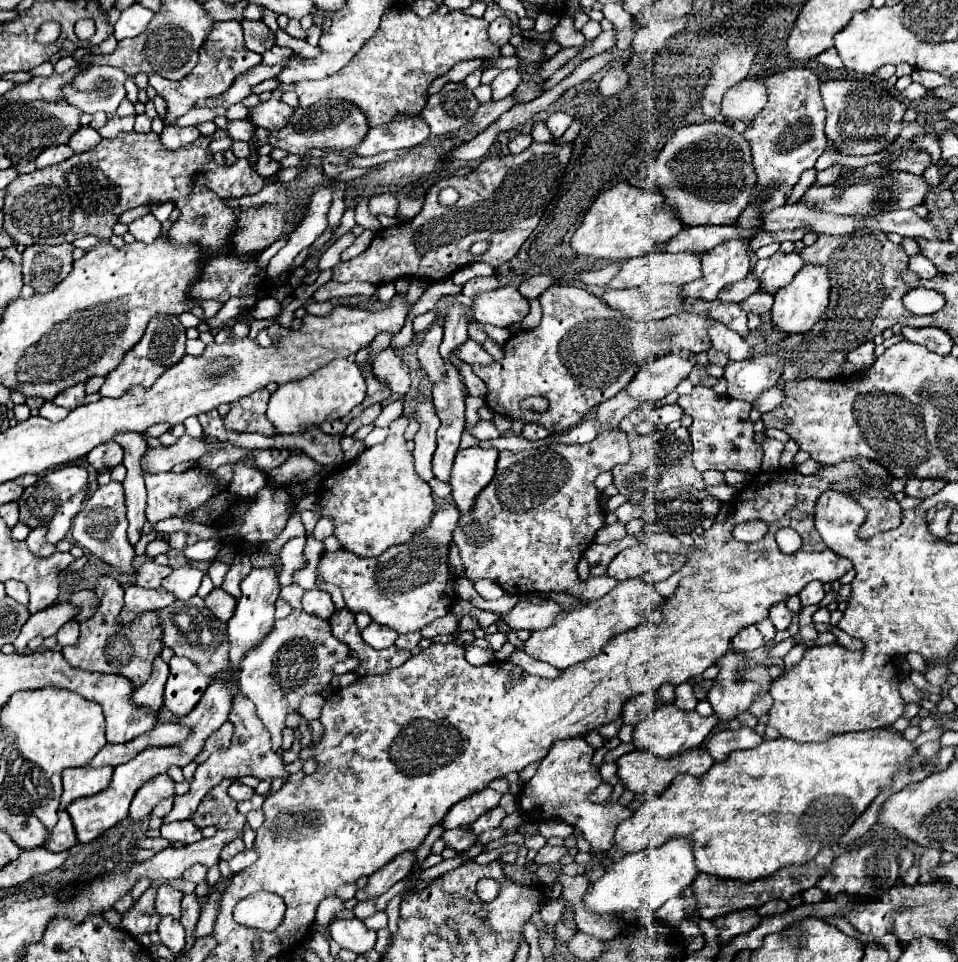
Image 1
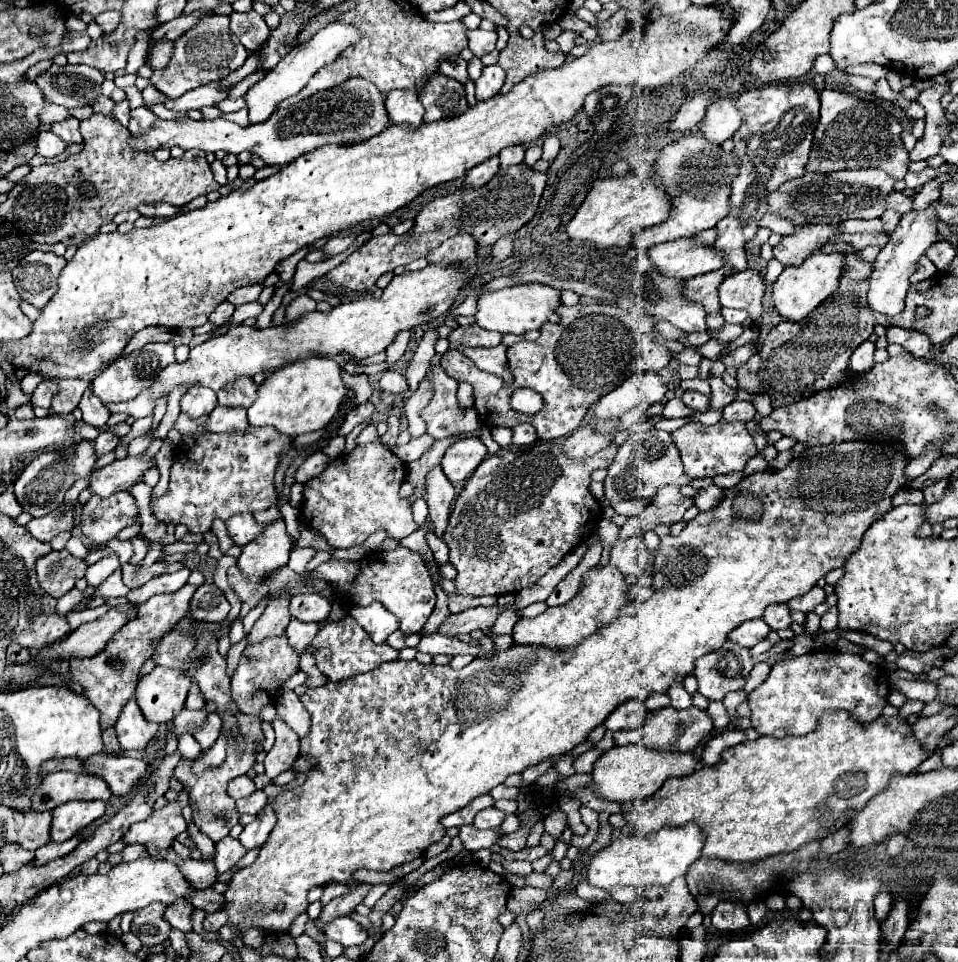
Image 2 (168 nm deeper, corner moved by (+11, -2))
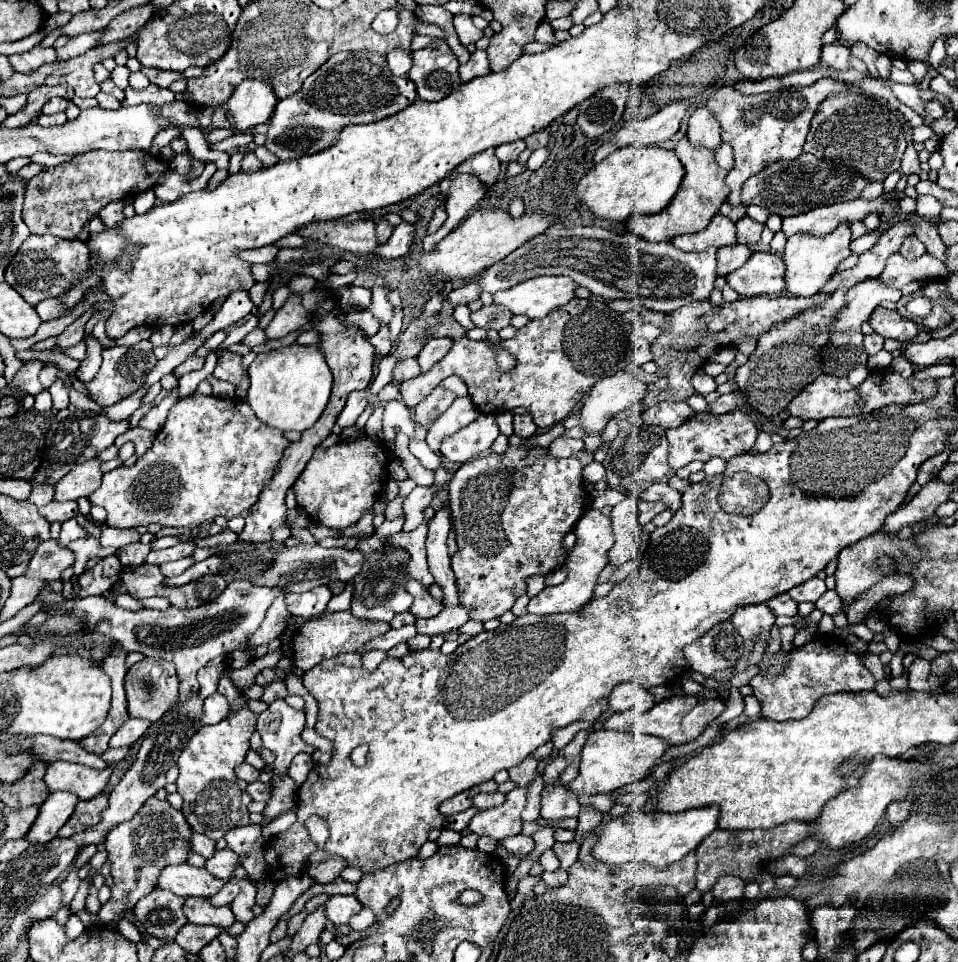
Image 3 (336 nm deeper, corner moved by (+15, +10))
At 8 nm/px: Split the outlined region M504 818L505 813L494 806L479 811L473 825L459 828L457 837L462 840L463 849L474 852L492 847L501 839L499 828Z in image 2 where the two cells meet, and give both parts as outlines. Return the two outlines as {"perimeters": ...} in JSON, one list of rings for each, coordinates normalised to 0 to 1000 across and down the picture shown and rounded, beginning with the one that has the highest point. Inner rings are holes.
{"perimeters":[[[[509,839],[500,843],[495,850],[494,860],[501,863],[522,861],[527,851],[527,845],[518,839]]],[[[494,858],[479,861],[477,870],[482,873],[483,883],[495,886],[505,881],[511,881],[523,872],[521,861],[501,863]]]]}

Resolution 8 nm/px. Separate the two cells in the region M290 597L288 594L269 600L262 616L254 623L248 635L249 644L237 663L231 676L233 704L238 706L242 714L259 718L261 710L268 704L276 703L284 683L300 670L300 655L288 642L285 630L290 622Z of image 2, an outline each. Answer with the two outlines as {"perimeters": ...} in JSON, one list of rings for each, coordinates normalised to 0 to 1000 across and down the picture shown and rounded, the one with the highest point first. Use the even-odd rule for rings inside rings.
{"perimeters":[[[[301,617],[281,624],[273,640],[265,648],[259,660],[260,669],[270,668],[282,660],[292,660],[297,657],[304,643]]],[[[282,660],[270,668],[258,669],[241,703],[243,732],[253,742],[270,746],[272,738],[280,732],[288,731],[296,710],[313,696],[313,681],[301,667],[301,660]]]]}

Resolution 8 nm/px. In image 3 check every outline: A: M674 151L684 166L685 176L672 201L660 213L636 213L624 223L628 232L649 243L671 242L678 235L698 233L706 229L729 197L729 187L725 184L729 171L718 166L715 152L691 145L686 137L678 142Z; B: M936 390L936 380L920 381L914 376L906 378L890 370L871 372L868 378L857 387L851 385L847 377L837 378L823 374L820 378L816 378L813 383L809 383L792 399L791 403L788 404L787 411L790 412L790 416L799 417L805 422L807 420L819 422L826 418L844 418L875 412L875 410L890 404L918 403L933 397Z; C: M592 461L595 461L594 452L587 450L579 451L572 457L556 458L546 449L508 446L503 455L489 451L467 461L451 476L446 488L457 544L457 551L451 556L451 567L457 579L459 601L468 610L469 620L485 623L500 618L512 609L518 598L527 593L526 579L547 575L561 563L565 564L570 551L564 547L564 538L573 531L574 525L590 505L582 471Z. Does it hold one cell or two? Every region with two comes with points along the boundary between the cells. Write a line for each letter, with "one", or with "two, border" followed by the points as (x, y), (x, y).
A: one
B: one
C: one

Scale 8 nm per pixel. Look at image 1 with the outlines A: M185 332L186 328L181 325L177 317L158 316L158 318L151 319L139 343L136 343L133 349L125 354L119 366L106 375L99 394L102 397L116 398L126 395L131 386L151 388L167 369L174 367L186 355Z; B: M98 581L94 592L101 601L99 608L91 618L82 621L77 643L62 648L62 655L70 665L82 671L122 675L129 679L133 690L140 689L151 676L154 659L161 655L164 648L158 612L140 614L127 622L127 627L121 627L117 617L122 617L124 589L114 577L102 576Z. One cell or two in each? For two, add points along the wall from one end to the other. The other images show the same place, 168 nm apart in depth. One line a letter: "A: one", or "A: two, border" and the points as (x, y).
A: one
B: one

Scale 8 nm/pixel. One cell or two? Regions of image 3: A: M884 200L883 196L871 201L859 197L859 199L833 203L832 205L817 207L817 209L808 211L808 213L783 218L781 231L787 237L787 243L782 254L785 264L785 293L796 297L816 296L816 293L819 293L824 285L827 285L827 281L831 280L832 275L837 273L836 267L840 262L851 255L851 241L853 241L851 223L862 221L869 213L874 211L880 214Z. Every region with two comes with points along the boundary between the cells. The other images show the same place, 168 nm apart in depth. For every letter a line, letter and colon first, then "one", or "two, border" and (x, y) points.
A: two, border (850, 224), (838, 224), (825, 234), (817, 235), (812, 232), (799, 231), (787, 237)

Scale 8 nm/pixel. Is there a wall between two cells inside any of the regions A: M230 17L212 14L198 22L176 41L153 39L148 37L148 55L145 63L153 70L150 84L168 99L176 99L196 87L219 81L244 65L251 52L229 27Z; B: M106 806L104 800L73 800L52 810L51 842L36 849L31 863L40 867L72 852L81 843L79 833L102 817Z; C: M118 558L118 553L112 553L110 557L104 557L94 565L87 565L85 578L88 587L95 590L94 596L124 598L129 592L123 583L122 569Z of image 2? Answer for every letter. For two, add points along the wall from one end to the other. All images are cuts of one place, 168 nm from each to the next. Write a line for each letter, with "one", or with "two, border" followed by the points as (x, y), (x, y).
A: two, border (173, 42), (174, 48), (168, 64), (164, 68), (153, 70)
B: two, border (78, 834), (61, 842), (51, 842)
C: two, border (120, 568), (116, 568), (95, 590)

